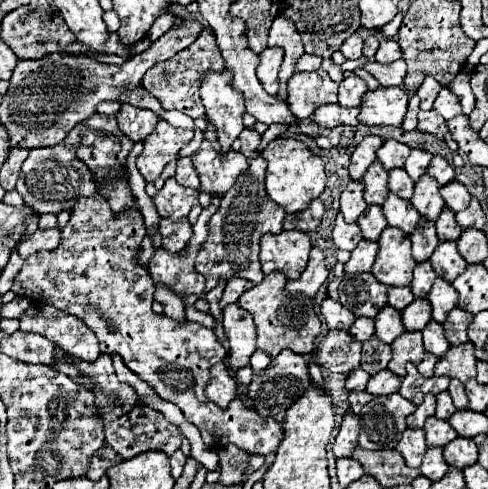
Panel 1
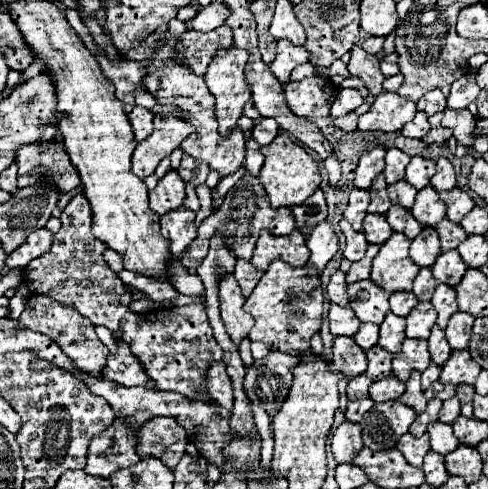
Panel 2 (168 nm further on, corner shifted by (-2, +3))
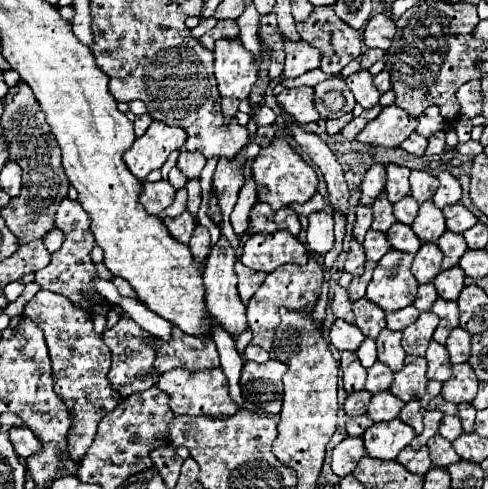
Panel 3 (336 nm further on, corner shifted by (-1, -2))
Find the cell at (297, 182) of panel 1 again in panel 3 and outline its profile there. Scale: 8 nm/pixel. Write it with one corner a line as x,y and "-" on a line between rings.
273,138
273,142
267,148
259,150
259,156
251,164
251,174
257,184
259,202
267,202
273,210
289,206
293,202
303,204
317,190
315,170
283,138

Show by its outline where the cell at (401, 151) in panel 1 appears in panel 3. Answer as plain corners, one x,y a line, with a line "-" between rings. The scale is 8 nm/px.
395,164
387,166
387,184
385,184
385,192
391,204
399,202
403,196
409,194
409,168
399,168

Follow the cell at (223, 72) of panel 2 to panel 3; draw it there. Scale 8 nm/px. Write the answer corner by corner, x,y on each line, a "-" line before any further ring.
221,38
215,42
215,76
221,92
225,120
235,118
241,100
247,100
257,80
255,56
245,50
239,38

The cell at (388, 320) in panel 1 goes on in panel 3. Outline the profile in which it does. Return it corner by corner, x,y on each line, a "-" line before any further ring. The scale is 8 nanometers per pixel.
385,328
377,338
377,354
379,354
379,362
387,364
393,372
399,372
407,356
401,346
401,334

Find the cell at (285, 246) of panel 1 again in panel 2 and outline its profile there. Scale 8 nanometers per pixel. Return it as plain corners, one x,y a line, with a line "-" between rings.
294,229
286,237
276,237
270,235
268,231
262,231
256,243
252,265
260,271
266,271
270,261
274,259
282,259
292,267
304,267
310,259
310,251
306,247
304,235
298,229

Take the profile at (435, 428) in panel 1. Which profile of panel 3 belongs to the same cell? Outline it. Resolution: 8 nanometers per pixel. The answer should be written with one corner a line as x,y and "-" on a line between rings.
433,436
433,438
427,442
427,448
431,450
431,462
433,462
433,466
447,468
449,464
455,464
455,462
461,460
461,458
457,456
457,452
453,450
451,442
449,442
449,440
443,440
441,436

